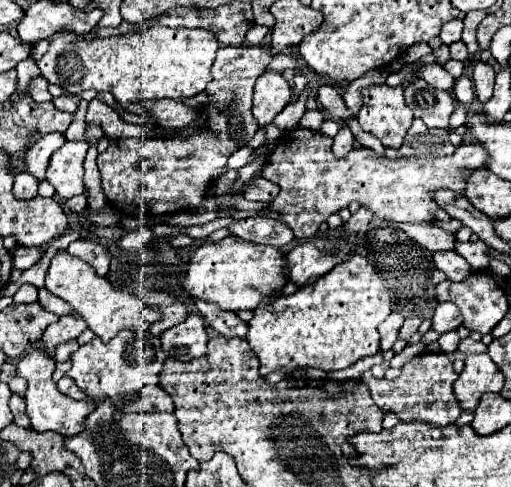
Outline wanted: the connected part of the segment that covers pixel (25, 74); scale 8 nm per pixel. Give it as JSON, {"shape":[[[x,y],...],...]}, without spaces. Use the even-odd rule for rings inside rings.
{"shape":[[[29,58],[29,60],[25,60],[23,64],[17,64],[17,74],[19,74],[19,88],[17,88],[17,92],[29,92],[29,84],[31,84],[31,78],[33,76],[39,76],[41,72],[39,72],[39,68],[37,68],[37,64]]]}

